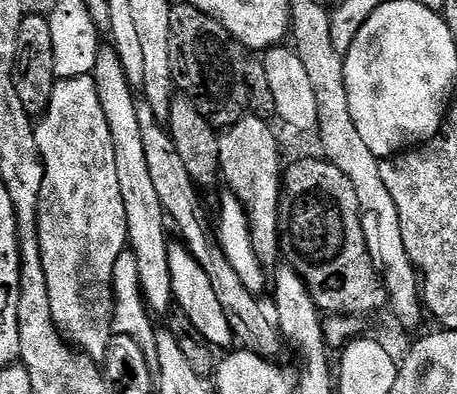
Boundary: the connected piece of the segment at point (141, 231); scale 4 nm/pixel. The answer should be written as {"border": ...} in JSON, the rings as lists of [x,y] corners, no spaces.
{"border":[[[103,44],[98,50],[96,57],[96,67],[92,74],[92,83],[96,87],[96,91],[102,97],[102,106],[106,112],[106,118],[110,124],[112,131],[112,139],[116,147],[116,155],[118,156],[118,170],[120,171],[120,179],[122,180],[122,193],[126,196],[126,210],[130,216],[130,226],[128,227],[128,249],[136,259],[136,267],[140,275],[140,283],[142,284],[143,298],[151,310],[155,314],[169,314],[175,308],[174,292],[172,291],[172,271],[168,268],[168,251],[172,244],[172,238],[166,234],[166,225],[168,229],[168,218],[164,207],[160,203],[156,186],[152,184],[152,178],[146,152],[144,151],[144,142],[140,135],[140,119],[136,119],[136,111],[139,102],[134,101],[134,93],[136,97],[136,89],[130,80],[130,76],[126,73],[126,68],[122,62],[122,57],[118,54],[117,48],[113,44]]]}

